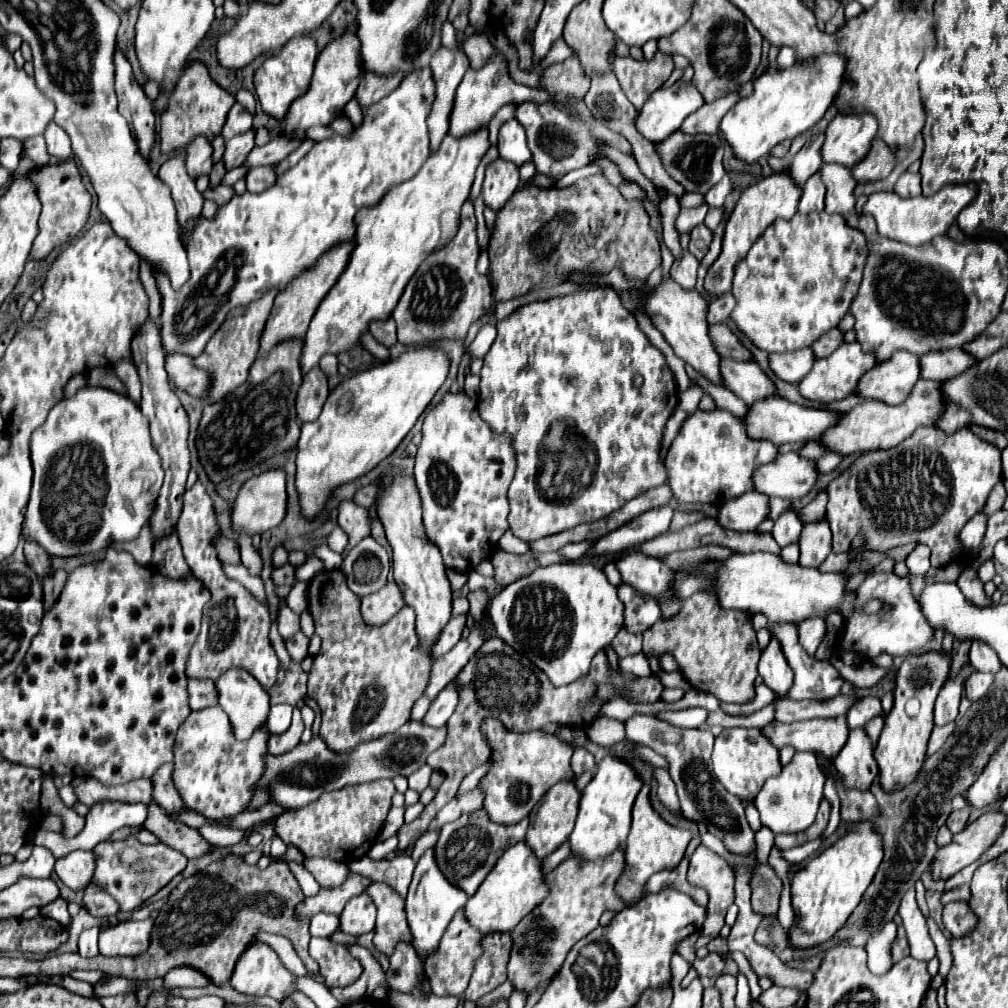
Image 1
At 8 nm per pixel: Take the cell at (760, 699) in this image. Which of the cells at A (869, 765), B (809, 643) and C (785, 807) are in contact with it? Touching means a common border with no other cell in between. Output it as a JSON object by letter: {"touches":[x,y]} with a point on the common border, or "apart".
{"A":"apart","B":"apart","C":"apart"}

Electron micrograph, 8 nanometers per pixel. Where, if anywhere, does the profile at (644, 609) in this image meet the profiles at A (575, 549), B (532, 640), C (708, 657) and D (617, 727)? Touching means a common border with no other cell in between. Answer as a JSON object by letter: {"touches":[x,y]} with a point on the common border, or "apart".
{"A":"apart","B":{"touches":[623,606]},"C":{"touches":[651,626]},"D":"apart"}

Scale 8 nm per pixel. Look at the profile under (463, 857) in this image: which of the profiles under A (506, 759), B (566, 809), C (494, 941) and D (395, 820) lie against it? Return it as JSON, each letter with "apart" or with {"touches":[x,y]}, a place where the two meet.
{"A":{"touches":[499,822]},"B":{"touches":[527,829]},"C":"apart","D":"apart"}

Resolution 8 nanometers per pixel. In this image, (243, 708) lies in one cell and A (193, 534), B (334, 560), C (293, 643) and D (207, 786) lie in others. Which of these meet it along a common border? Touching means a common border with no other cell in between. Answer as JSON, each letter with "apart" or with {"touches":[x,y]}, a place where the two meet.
{"A":{"touches":[247,671]},"B":"apart","C":"apart","D":{"touches":[232,726]}}

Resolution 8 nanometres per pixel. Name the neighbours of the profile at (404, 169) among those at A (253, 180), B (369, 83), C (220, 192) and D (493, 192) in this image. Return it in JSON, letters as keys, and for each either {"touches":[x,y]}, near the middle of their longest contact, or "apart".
{"A":{"touches":[263,190]},"B":{"touches":[387,94]},"C":{"touches":[228,201]},"D":"apart"}

